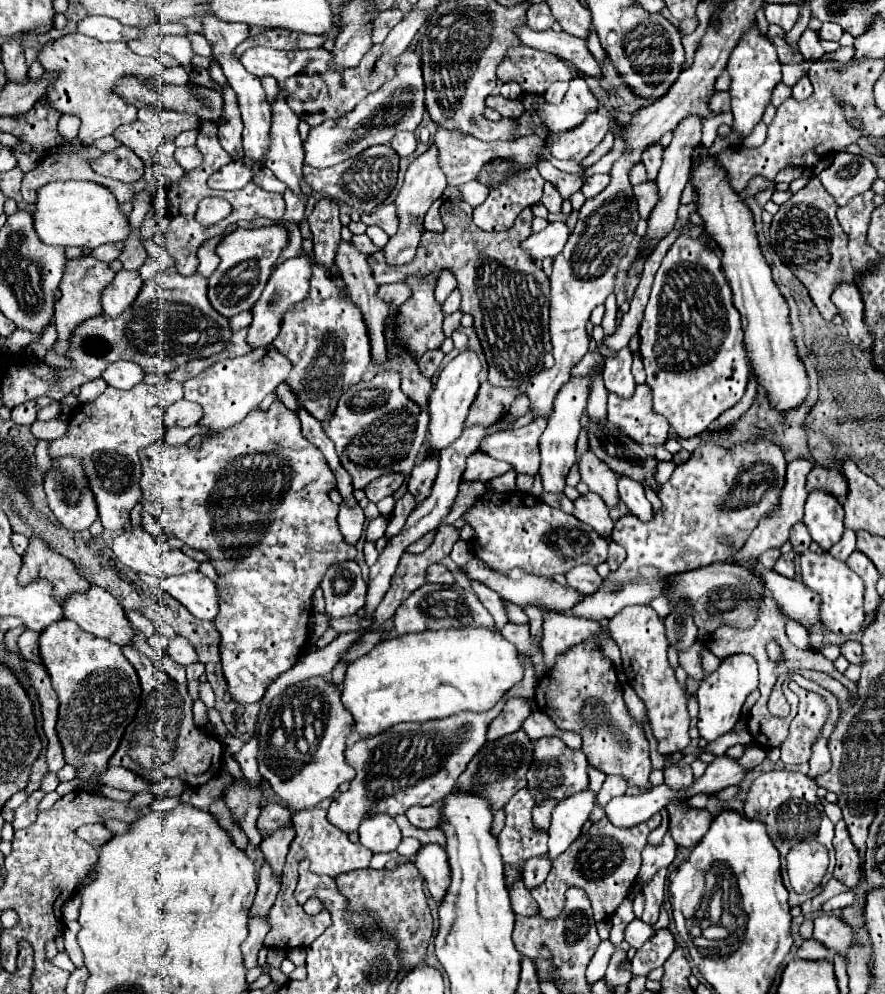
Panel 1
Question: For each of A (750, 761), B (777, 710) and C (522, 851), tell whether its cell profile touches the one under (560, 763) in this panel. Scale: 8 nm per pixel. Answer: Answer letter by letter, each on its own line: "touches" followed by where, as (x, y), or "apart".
A: apart
B: apart
C: touches (532, 795)

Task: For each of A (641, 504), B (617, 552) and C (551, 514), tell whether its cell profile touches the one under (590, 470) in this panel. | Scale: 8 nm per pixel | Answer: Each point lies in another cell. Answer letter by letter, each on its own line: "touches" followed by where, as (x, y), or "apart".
A: touches (617, 487)
B: apart
C: apart

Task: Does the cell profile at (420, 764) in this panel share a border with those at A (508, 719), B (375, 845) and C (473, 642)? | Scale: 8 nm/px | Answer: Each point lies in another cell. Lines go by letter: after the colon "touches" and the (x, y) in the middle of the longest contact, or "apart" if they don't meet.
A: touches (495, 717)
B: touches (371, 815)
C: touches (453, 713)

